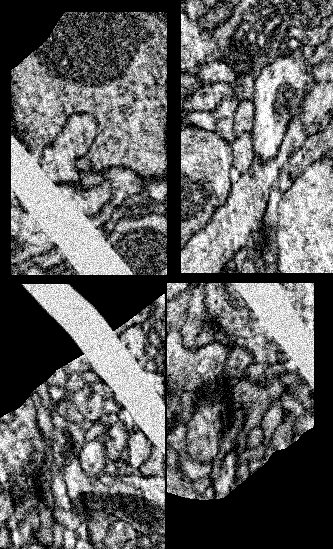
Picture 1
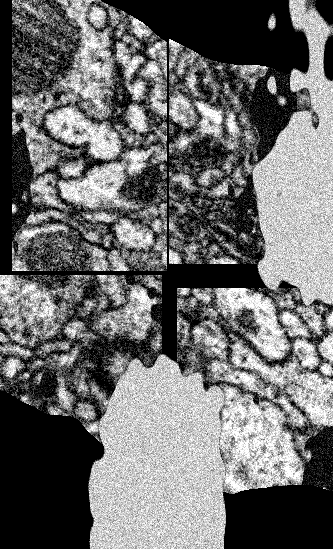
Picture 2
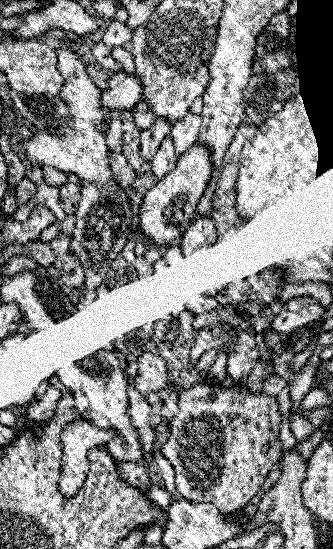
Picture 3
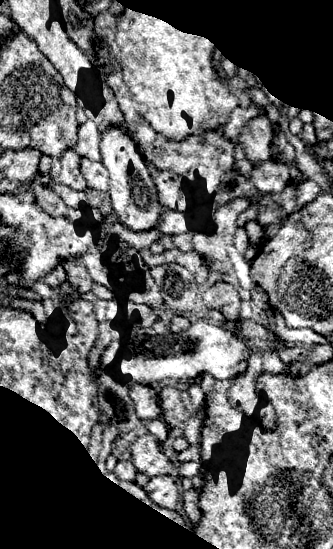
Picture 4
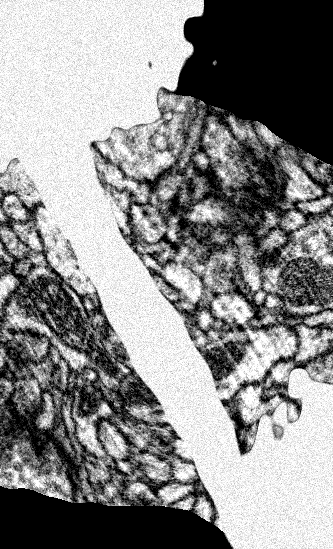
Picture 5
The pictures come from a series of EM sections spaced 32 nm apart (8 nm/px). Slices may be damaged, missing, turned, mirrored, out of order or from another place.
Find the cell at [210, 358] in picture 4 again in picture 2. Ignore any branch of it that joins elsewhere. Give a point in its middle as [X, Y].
[144, 176]

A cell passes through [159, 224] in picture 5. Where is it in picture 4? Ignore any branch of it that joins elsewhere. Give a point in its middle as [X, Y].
[172, 190]

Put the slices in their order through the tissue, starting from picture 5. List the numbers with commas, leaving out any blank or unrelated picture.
5, 2, 1, 3, 4

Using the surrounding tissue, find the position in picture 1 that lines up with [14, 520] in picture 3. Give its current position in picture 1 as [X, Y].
[64, 64]

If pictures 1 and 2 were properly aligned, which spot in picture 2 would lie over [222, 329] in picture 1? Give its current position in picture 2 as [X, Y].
[88, 298]

